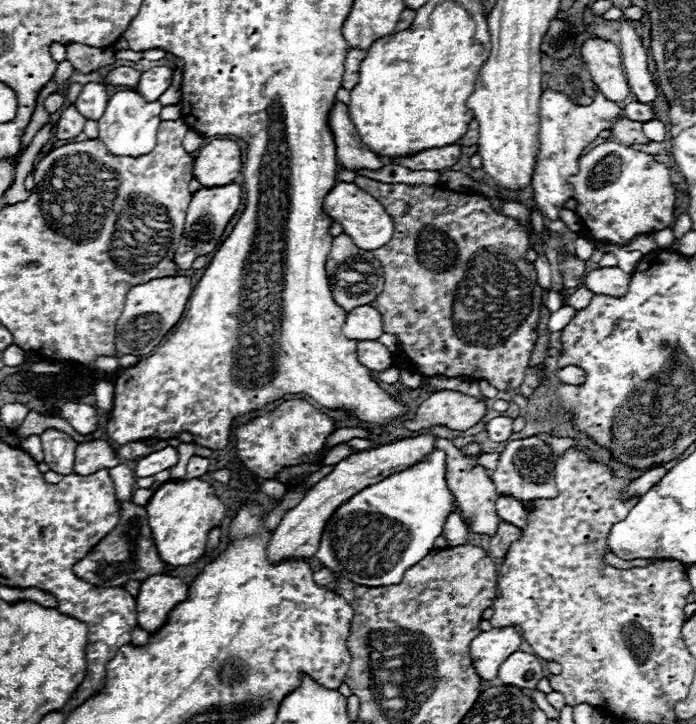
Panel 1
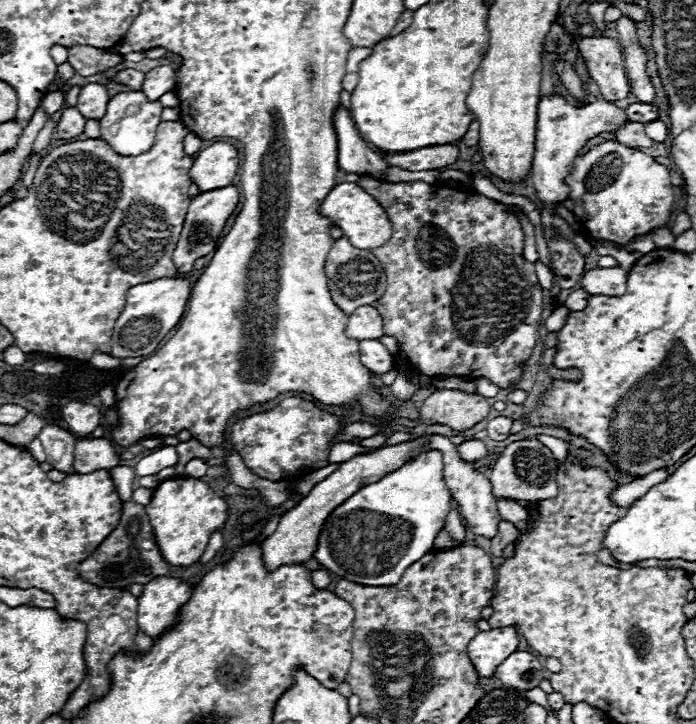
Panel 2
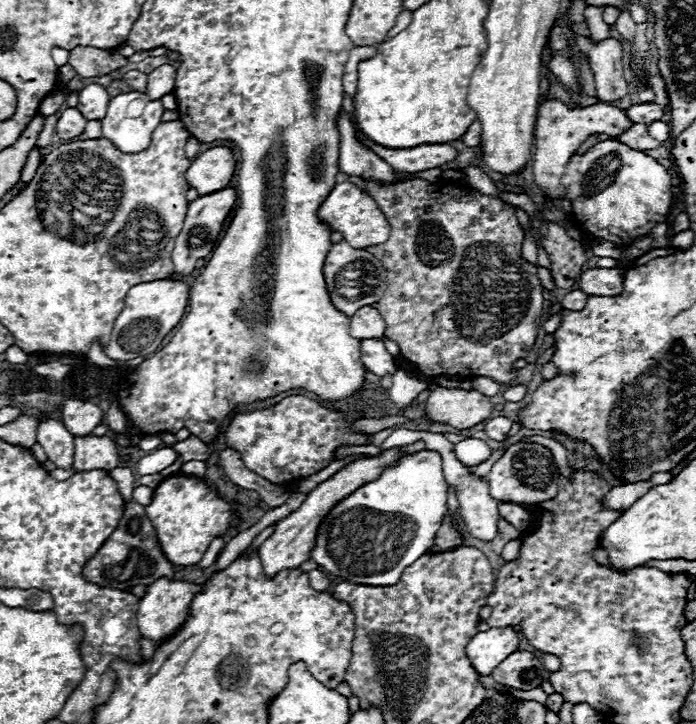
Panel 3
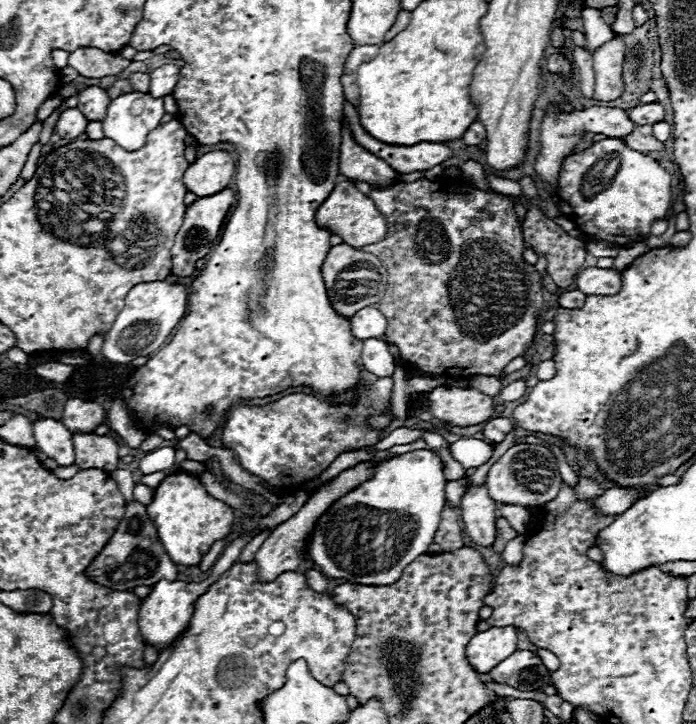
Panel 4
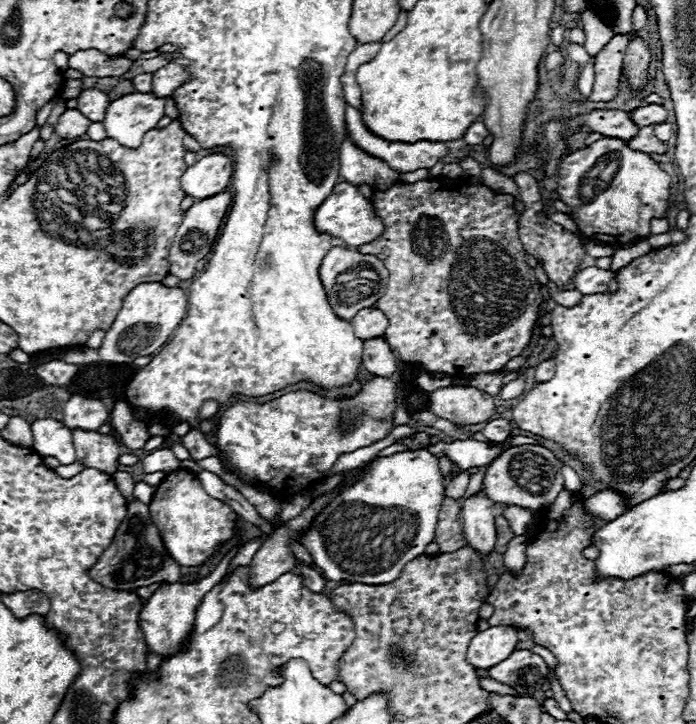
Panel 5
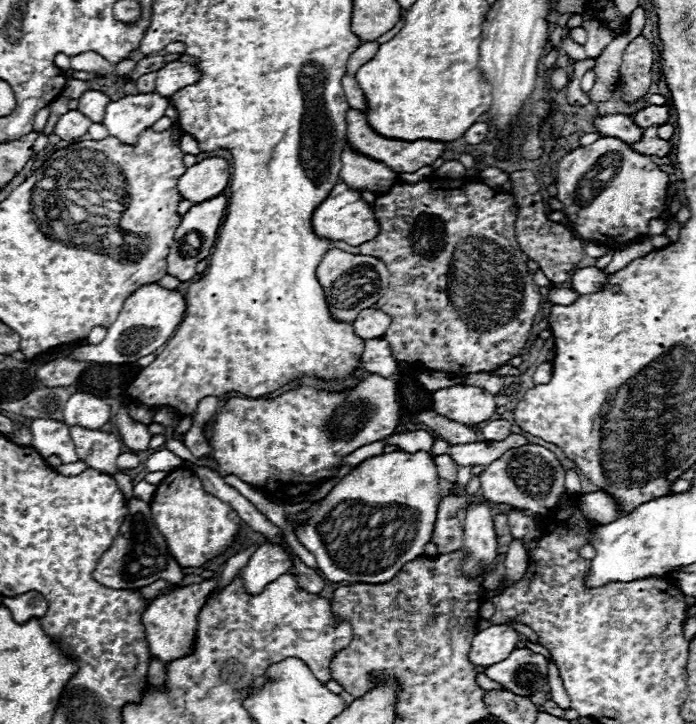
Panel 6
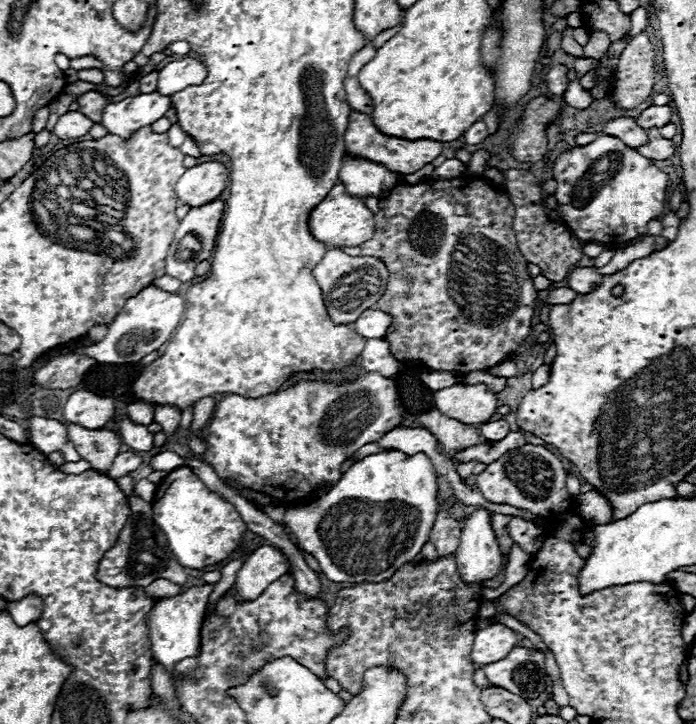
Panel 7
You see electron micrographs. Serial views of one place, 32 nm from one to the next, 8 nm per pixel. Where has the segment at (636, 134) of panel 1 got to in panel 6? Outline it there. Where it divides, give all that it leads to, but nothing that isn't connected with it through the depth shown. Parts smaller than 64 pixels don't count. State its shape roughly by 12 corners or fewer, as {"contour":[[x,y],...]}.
{"contour":[[654,126],[644,130],[644,140],[632,148],[644,156],[664,158],[672,152]]}

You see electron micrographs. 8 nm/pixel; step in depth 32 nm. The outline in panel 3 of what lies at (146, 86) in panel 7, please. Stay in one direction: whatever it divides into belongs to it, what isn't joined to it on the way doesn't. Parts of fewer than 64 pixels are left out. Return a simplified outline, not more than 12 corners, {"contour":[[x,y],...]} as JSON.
{"contour":[[132,70],[124,76],[136,92],[146,92],[148,76]]}

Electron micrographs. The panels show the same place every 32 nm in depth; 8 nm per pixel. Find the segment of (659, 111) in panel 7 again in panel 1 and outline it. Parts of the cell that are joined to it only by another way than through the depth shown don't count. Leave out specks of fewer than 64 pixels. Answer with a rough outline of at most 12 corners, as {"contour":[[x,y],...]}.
{"contour":[[630,102],[624,108],[628,120],[648,122],[656,112],[648,104]]}

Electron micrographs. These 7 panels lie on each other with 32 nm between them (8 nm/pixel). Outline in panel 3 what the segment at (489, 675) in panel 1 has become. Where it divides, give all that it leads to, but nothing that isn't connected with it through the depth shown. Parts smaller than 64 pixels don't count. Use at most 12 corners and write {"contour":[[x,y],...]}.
{"contour":[[512,626],[478,632],[466,648],[478,674],[518,650]]}

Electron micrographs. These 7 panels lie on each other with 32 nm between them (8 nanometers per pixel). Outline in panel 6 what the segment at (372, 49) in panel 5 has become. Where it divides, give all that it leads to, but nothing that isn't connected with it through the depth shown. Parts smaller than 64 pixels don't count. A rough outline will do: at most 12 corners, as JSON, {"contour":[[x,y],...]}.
{"contour":[[374,42],[362,46],[350,56],[348,76],[354,80],[360,66],[378,52]]}

